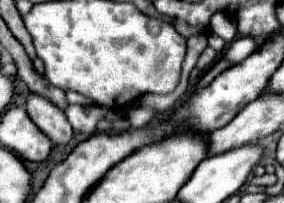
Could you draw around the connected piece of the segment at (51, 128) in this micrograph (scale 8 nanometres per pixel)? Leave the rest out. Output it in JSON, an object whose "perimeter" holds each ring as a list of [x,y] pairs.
{"perimeter":[[[28,94],[26,110],[32,122],[54,142],[54,144],[68,144],[72,138],[72,126],[68,124],[64,112],[56,108],[48,98],[38,94]]]}

